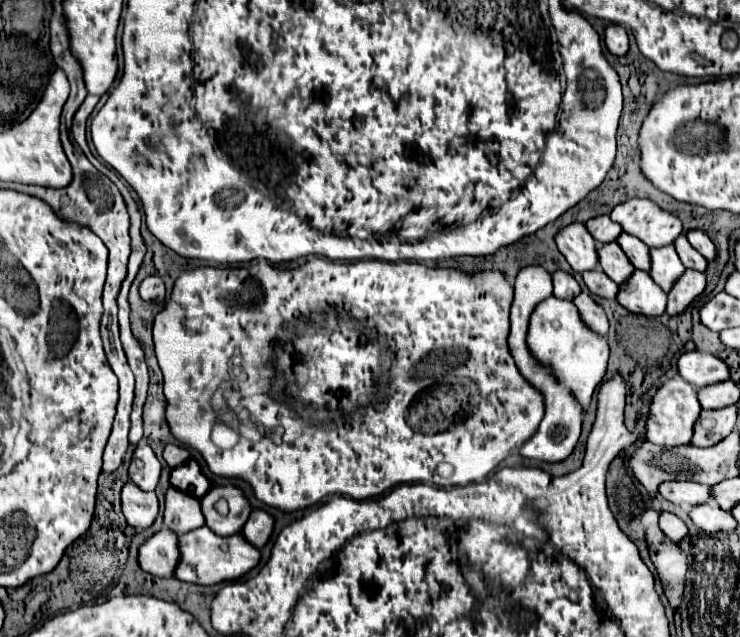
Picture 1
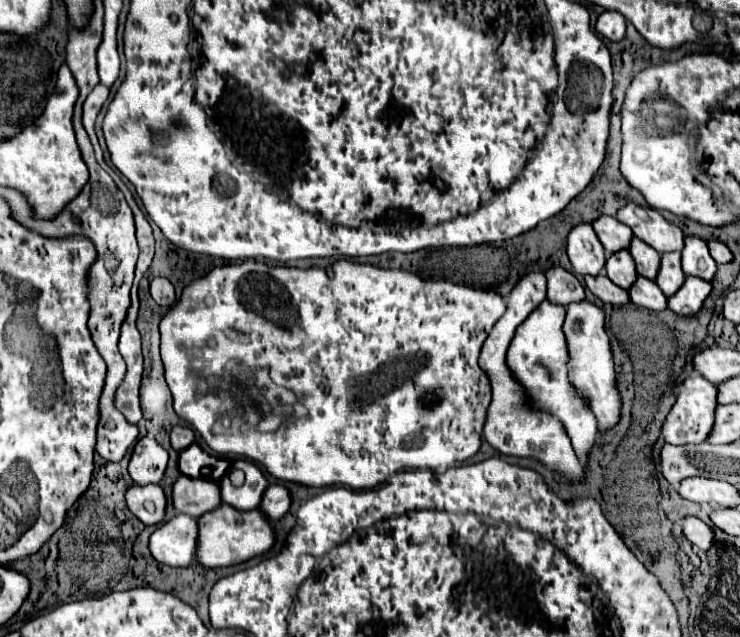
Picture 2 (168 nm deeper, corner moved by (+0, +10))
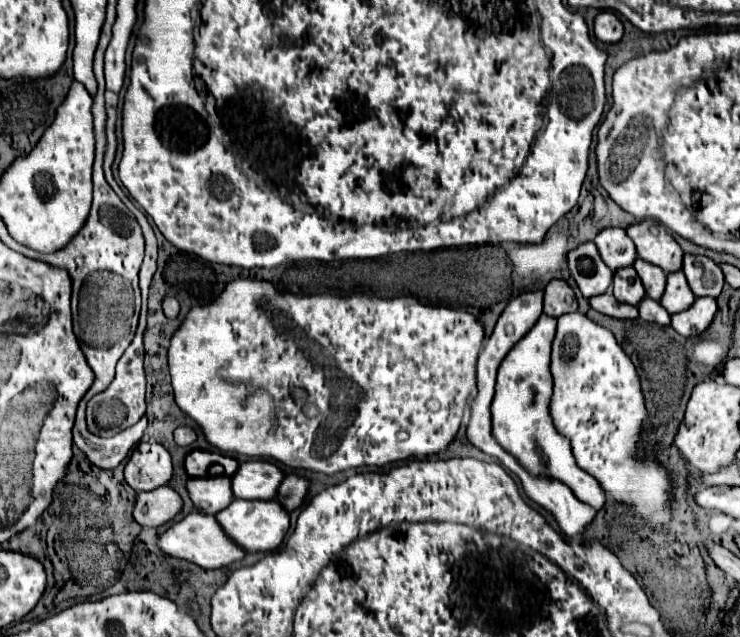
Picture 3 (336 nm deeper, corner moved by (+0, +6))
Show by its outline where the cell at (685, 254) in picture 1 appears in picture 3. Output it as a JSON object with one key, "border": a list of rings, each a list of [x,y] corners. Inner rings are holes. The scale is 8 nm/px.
{"border":[[[684,254],[682,270],[686,274],[686,280],[688,280],[694,296],[716,298],[722,292],[724,274],[722,274],[720,266],[714,260],[710,260],[708,256]]]}

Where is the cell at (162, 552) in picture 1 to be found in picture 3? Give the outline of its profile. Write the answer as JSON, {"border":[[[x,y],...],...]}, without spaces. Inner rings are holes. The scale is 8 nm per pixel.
{"border":[[[190,512],[184,520],[170,526],[164,534],[158,538],[158,546],[166,556],[188,560],[200,568],[224,568],[236,560],[242,560],[242,548],[238,548],[222,530],[222,526],[216,522],[214,516],[202,514],[202,512]]]}

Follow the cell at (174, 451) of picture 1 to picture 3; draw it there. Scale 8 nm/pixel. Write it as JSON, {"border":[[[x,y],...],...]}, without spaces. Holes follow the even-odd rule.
{"border":[[[180,426],[174,430],[174,442],[178,446],[190,446],[196,440],[196,432],[190,426]]]}

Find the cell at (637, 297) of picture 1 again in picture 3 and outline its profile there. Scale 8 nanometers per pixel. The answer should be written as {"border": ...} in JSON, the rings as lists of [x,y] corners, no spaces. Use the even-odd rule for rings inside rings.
{"border":[[[646,296],[638,304],[638,310],[640,310],[640,318],[646,322],[656,322],[662,326],[670,324],[670,314],[666,312],[666,308],[662,308],[662,304],[658,300],[652,300],[650,296]]]}

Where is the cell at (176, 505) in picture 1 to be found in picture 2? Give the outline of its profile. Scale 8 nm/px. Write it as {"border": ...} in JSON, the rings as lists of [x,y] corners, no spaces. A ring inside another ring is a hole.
{"border":[[[180,476],[172,490],[176,512],[184,512],[192,518],[200,518],[202,514],[220,506],[222,496],[218,492],[218,482],[198,480]]]}

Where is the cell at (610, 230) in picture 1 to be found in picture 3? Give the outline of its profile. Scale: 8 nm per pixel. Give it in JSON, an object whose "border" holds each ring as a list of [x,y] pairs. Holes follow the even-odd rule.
{"border":[[[610,226],[600,230],[594,238],[594,244],[598,246],[602,260],[610,266],[610,270],[632,266],[636,260],[636,246],[622,228]]]}

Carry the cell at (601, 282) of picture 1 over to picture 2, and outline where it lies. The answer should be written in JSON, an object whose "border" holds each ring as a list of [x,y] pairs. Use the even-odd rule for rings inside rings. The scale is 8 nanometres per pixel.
{"border":[[[600,274],[600,276],[586,276],[586,286],[588,290],[600,298],[606,304],[614,304],[614,306],[624,306],[630,302],[630,296],[626,290],[622,290],[620,286],[616,286],[608,276]]]}

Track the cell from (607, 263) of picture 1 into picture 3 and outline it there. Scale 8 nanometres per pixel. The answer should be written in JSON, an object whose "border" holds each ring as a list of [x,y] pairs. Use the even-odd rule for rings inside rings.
{"border":[[[626,266],[626,268],[618,268],[614,272],[614,296],[616,300],[622,300],[626,304],[632,304],[632,306],[638,306],[638,302],[646,296],[644,294],[644,286],[642,282],[638,280],[638,274],[632,266]]]}

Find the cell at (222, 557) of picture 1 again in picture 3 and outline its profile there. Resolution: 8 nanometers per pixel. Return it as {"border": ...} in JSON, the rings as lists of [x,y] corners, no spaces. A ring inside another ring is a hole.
{"border":[[[234,498],[228,508],[216,514],[218,524],[224,528],[226,536],[232,538],[244,552],[274,552],[280,548],[288,528],[290,528],[290,518],[288,512],[276,502],[276,500],[238,500]]]}

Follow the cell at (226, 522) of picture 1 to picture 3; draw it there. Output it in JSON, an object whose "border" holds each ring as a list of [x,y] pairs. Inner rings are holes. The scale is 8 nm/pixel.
{"border":[[[264,460],[242,462],[232,476],[232,494],[242,500],[274,500],[284,474],[278,466]]]}

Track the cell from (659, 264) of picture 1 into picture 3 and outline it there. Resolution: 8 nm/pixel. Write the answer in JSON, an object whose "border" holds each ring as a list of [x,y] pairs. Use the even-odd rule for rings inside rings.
{"border":[[[678,270],[678,272],[670,272],[668,274],[668,284],[666,284],[666,290],[660,298],[660,304],[670,312],[682,312],[686,308],[690,308],[690,304],[694,302],[694,294],[690,292],[690,286],[686,284],[686,278],[684,278],[684,272]]]}

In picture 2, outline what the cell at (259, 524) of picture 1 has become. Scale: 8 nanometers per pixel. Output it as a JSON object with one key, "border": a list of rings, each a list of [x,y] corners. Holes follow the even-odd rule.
{"border":[[[274,484],[266,490],[262,502],[260,502],[260,510],[270,518],[270,520],[278,520],[282,518],[290,508],[290,492],[282,486],[282,484]]]}

